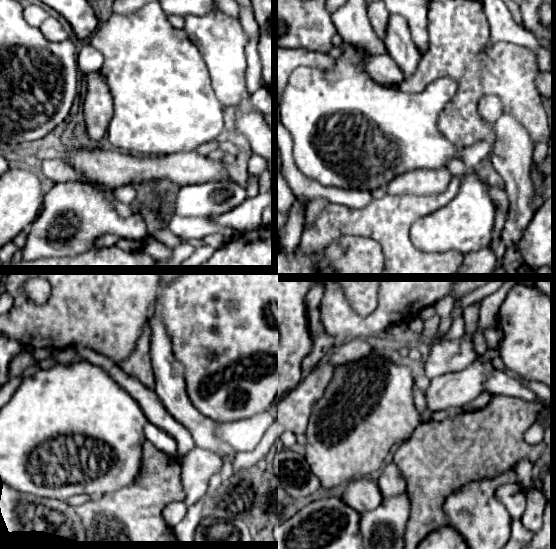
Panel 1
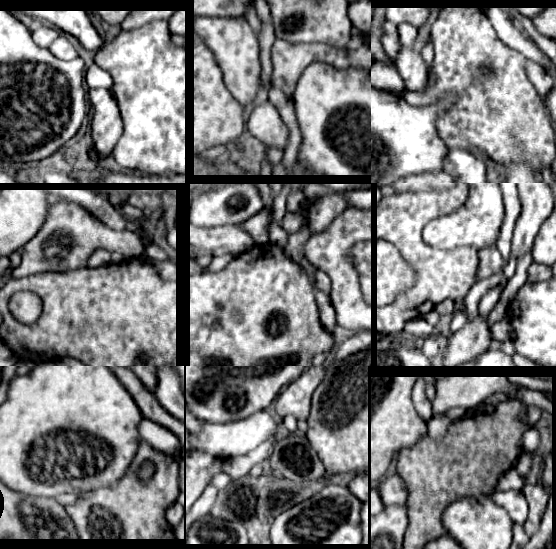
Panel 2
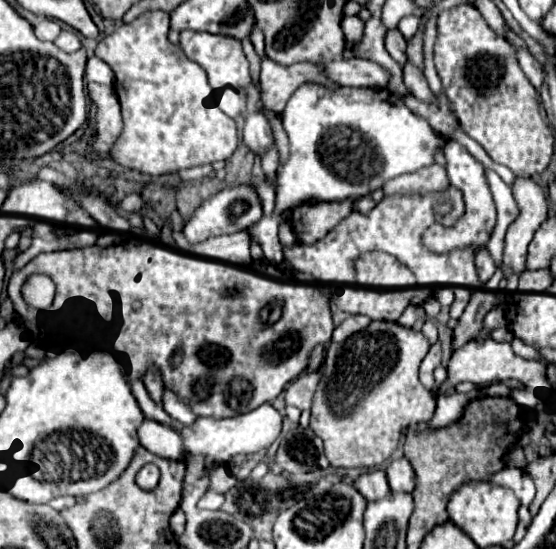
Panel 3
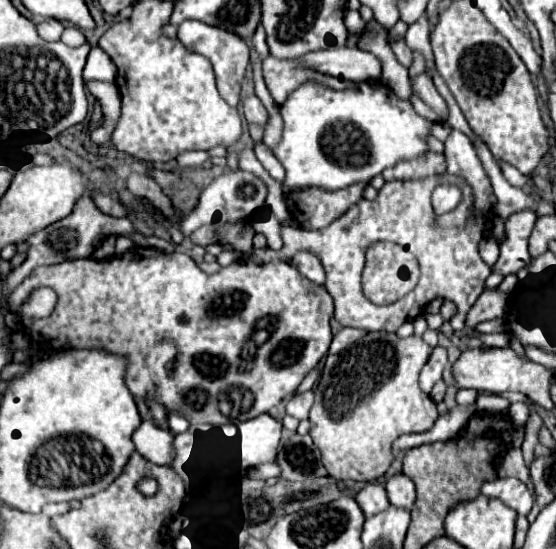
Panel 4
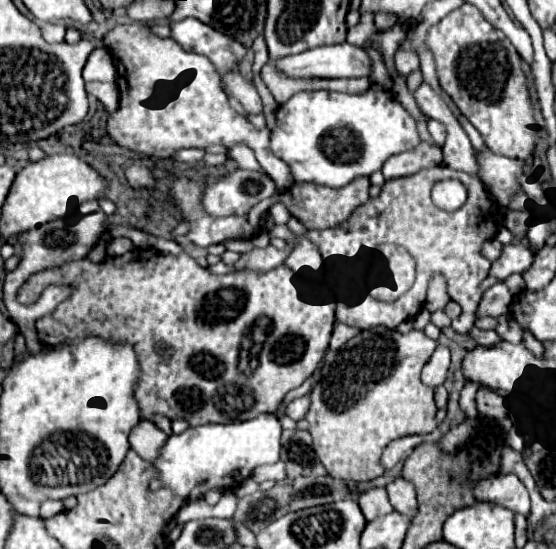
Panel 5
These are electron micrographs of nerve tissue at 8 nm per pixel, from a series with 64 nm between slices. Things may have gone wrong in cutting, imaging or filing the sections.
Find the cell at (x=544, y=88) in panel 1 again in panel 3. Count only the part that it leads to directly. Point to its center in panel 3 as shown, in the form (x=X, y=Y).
(x=533, y=69)

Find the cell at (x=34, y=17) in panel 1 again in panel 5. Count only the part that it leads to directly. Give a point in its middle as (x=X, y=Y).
(x=54, y=34)

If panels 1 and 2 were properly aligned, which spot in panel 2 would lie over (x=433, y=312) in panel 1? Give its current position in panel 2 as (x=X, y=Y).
(x=444, y=305)

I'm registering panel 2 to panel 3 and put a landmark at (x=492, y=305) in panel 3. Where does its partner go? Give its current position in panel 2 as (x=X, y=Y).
(x=495, y=315)

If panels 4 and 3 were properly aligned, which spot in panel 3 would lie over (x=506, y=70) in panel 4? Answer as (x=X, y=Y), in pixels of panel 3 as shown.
(x=505, y=76)

